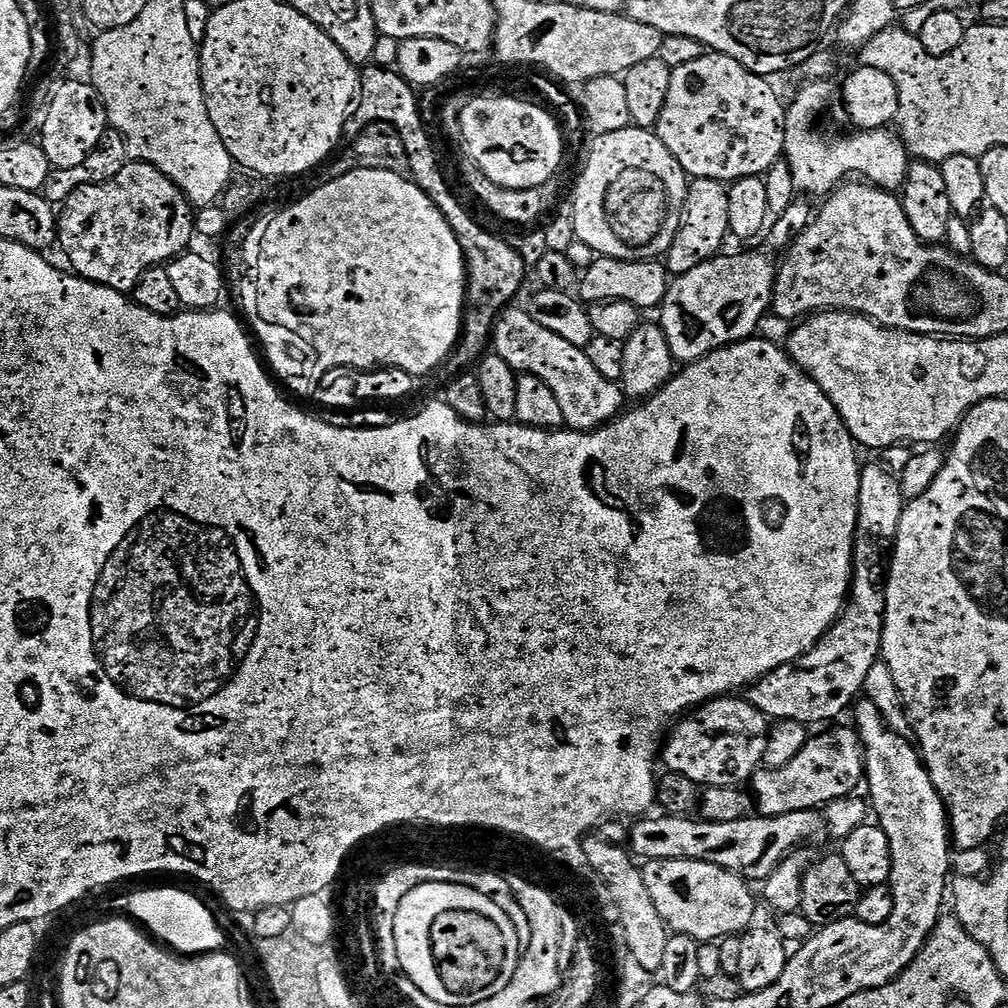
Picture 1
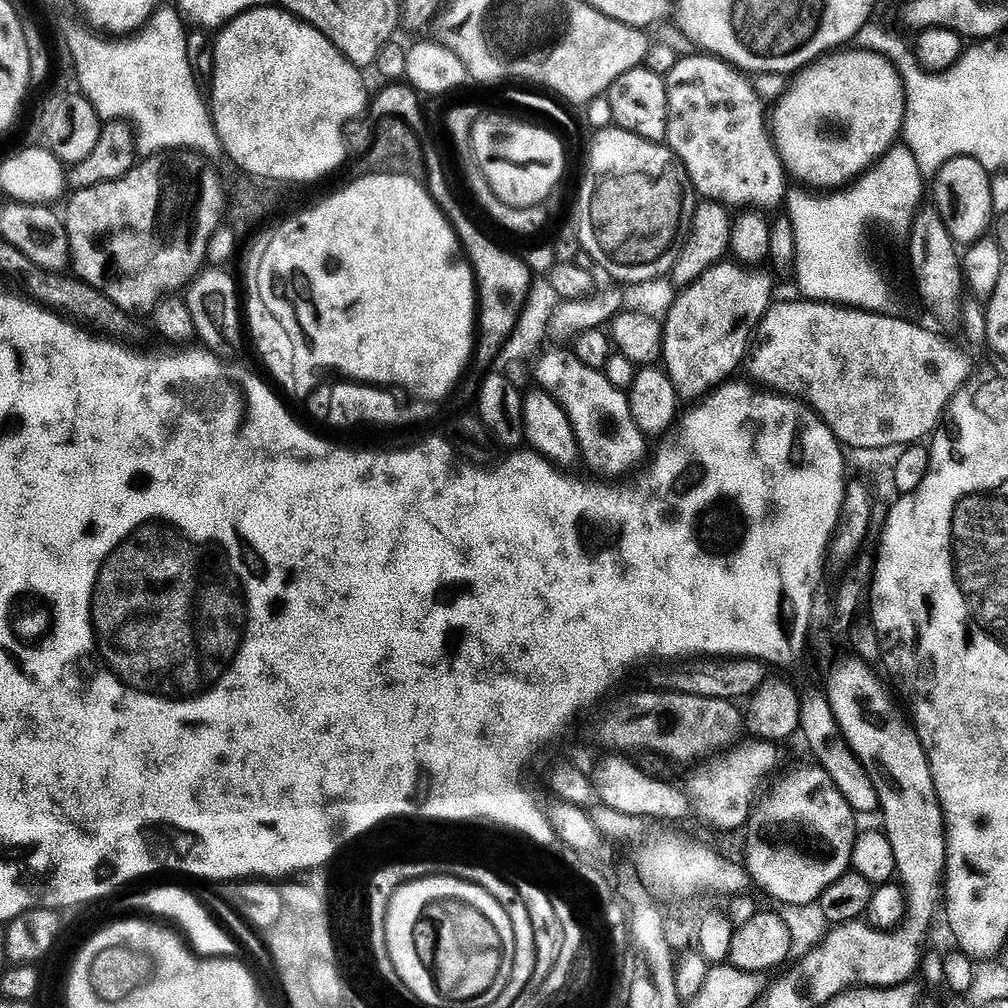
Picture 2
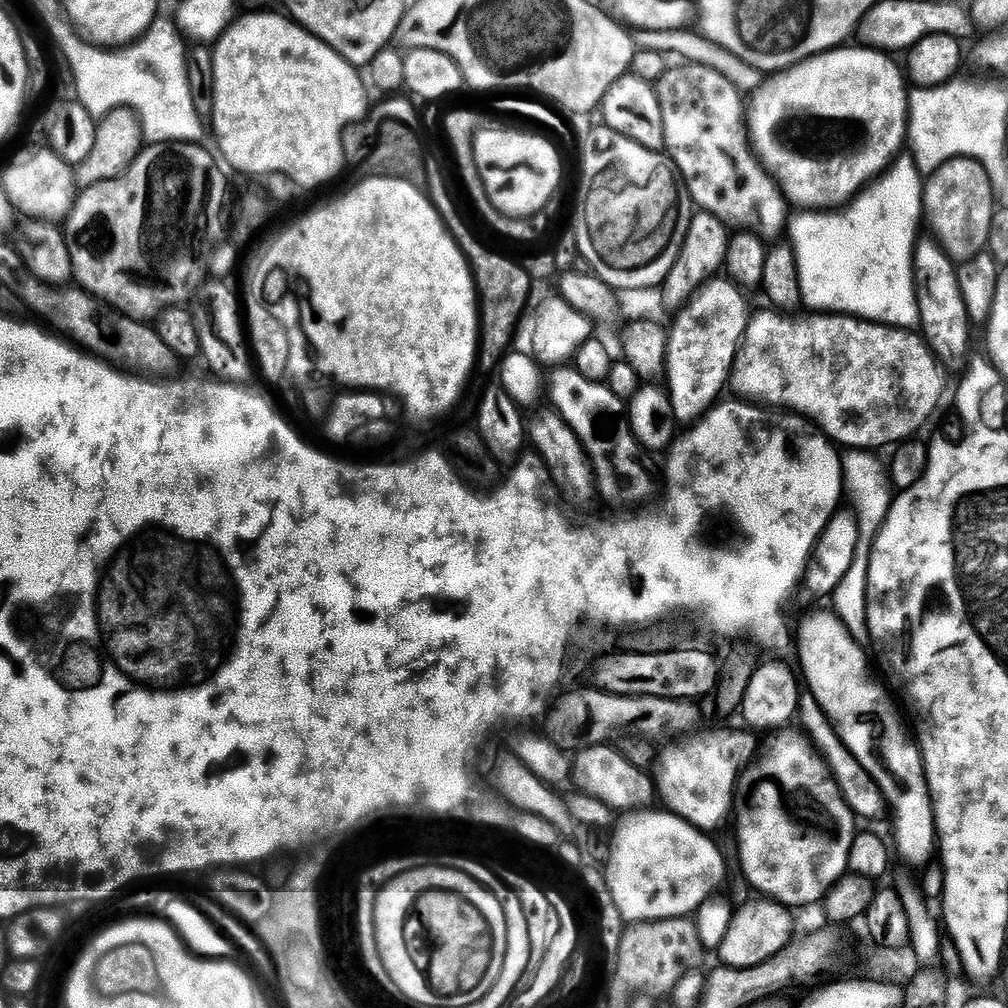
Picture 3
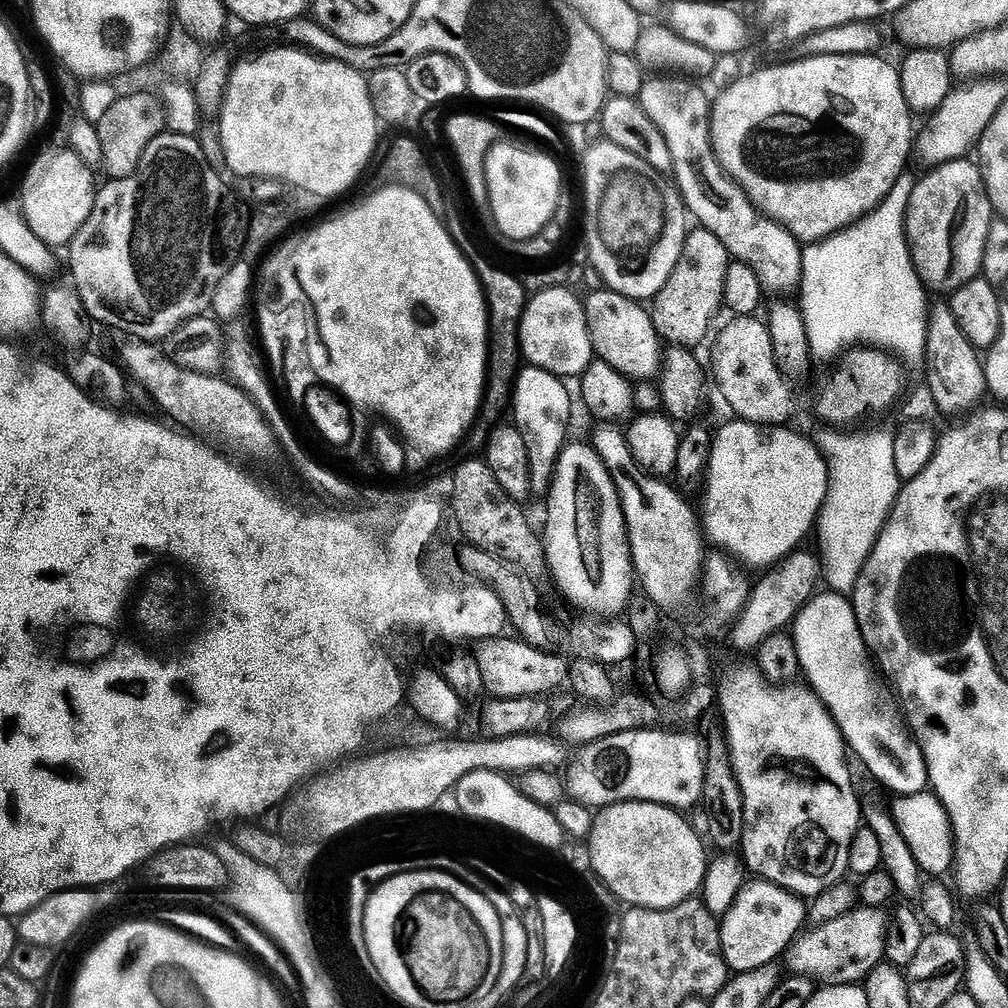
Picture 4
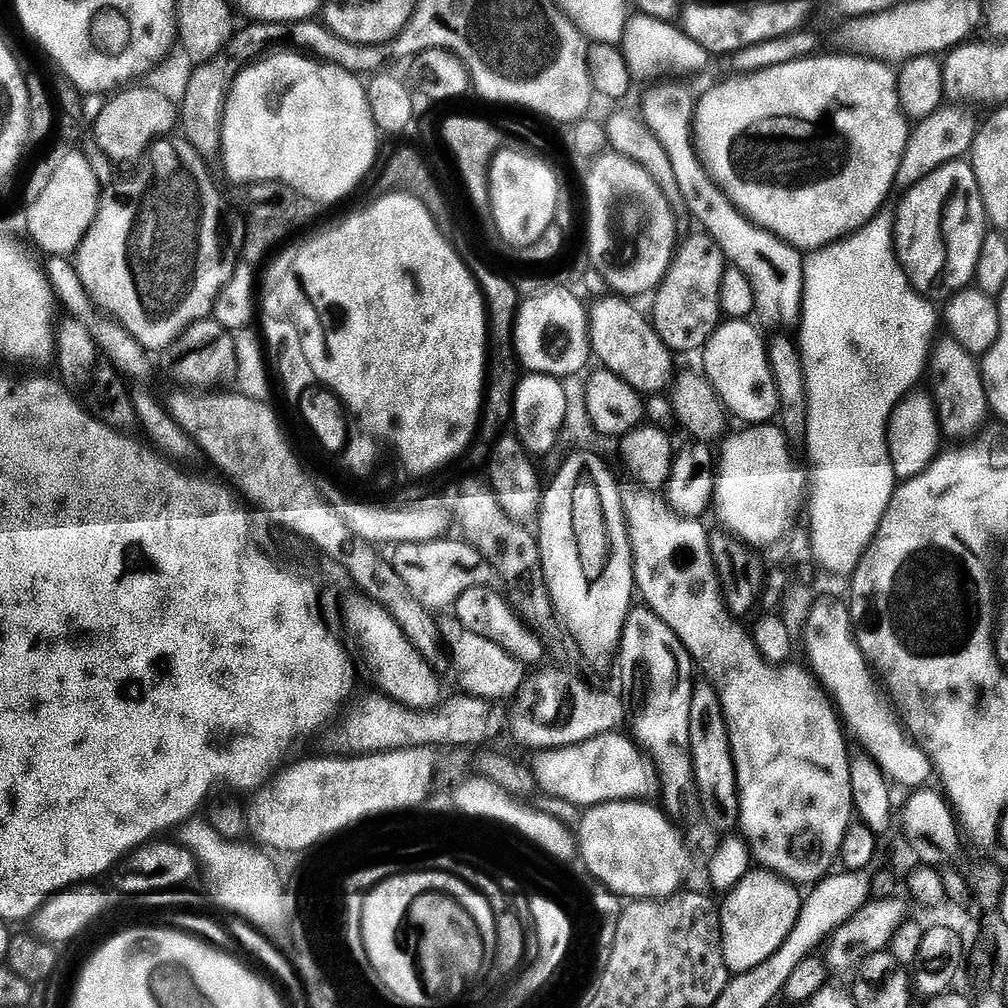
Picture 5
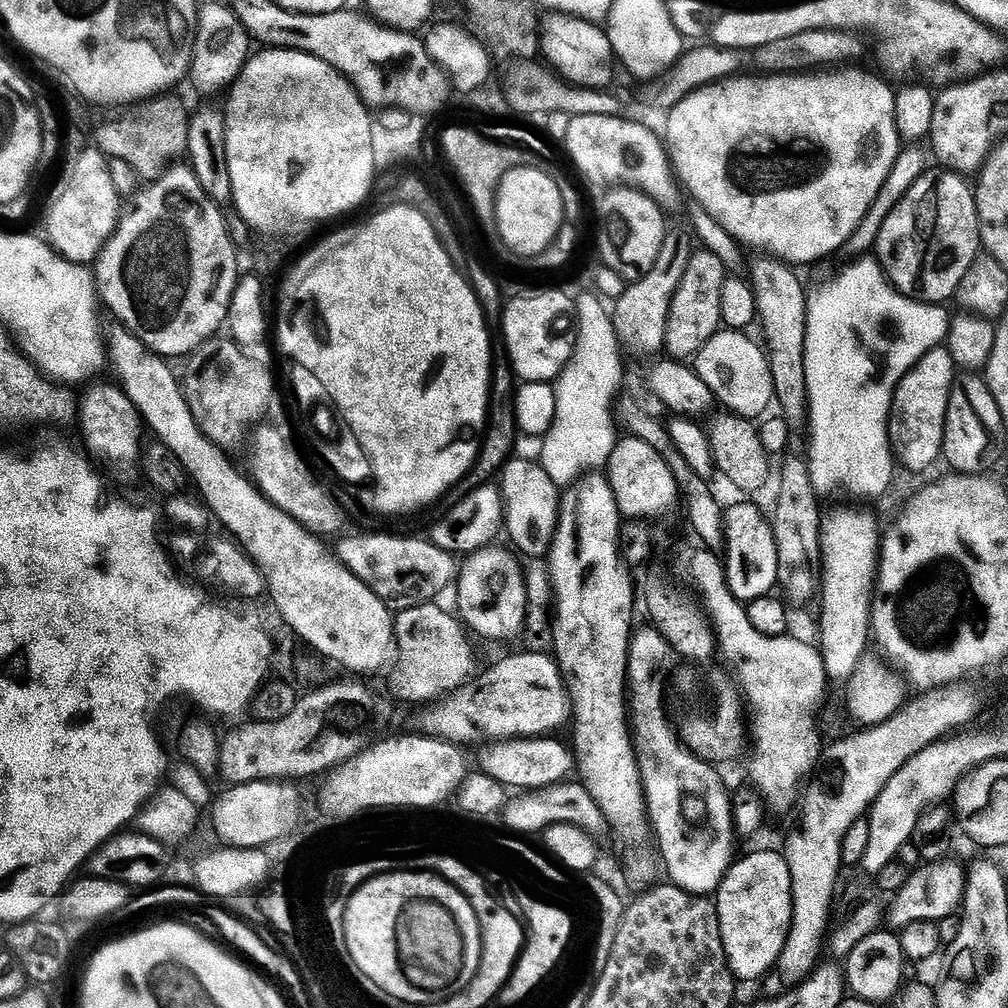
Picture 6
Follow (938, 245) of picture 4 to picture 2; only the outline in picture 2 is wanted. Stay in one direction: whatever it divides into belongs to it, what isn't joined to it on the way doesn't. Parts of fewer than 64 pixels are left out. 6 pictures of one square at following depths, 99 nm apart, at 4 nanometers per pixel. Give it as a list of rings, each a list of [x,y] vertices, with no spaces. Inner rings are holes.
[[[959,156],[946,162],[946,166],[942,166],[936,173],[934,207],[942,214],[942,222],[946,222],[946,230],[950,230],[957,245],[967,246],[989,235],[990,225],[994,220],[991,204],[992,179],[989,169],[969,156]]]

